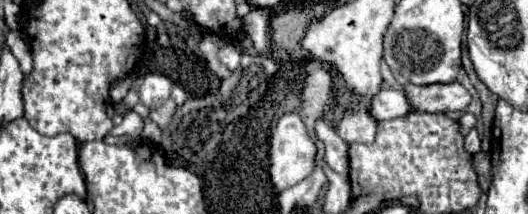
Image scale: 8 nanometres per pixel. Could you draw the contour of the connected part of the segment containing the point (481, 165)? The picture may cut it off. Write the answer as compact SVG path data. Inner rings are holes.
M480 151L480 153L474 153L472 157L474 157L476 175L478 175L478 185L480 185L480 189L486 193L488 187L490 187L490 183L492 183L492 179L490 179L490 175L492 175L490 157L488 157L486 153L482 153L482 151Z

